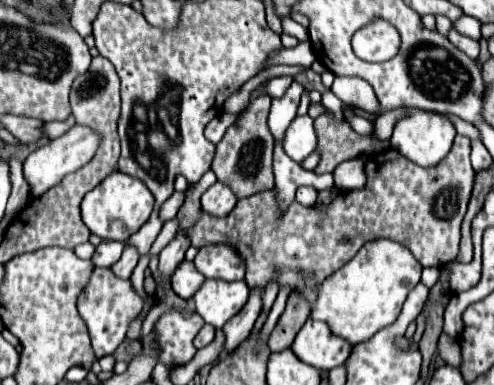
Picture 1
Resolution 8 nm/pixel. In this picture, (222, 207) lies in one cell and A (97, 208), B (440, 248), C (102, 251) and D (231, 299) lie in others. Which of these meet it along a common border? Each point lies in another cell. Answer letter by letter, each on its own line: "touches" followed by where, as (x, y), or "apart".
A: apart
B: touches (221, 216)
C: apart
D: apart

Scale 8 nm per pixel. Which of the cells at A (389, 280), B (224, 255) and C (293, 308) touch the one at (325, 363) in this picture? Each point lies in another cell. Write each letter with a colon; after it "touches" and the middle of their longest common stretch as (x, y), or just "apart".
A: touches (331, 331)
B: apart
C: touches (298, 331)

